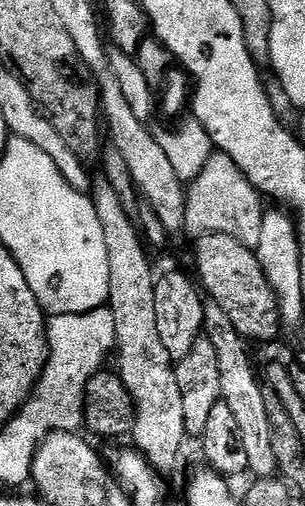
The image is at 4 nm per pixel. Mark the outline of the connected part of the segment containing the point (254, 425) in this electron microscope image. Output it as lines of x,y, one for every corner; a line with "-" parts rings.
214,301
205,303
205,339
212,342
220,362
222,400
231,407
232,414
244,435
244,450
247,451
250,472
257,479
271,479
278,472
276,450
272,445
272,426
268,417
266,392
261,388
248,354
248,342
239,334
228,314

